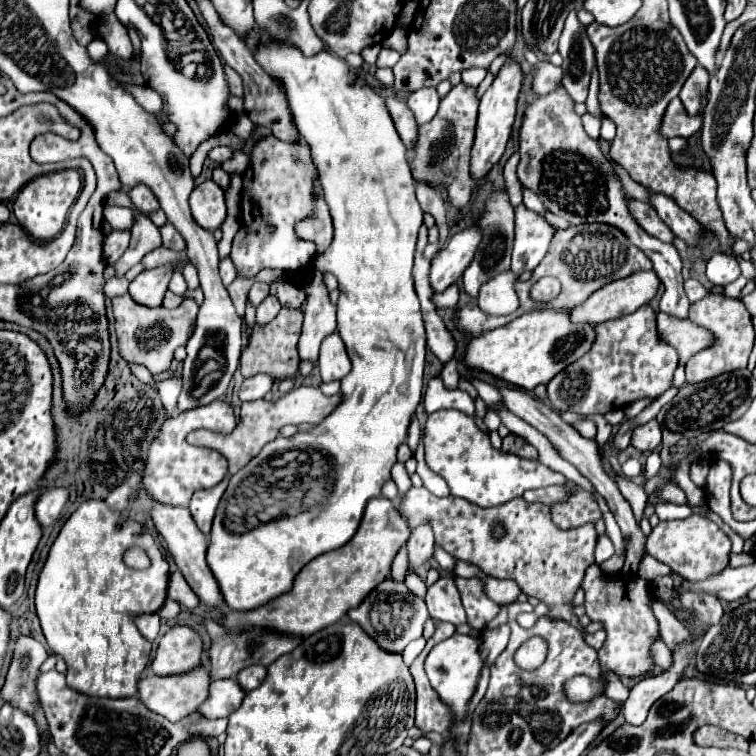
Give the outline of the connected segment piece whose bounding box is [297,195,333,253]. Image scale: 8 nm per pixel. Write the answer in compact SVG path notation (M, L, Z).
M317 197L317 209L315 215L309 221L301 221L297 225L297 233L305 239L311 239L317 243L317 251L325 251L331 241L333 241L333 225L331 225L331 215L329 209L323 201L323 197Z

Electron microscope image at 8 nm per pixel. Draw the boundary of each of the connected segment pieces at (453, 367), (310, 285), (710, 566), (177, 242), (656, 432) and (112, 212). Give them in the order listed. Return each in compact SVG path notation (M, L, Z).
M455 357L455 359L451 359L451 361L445 365L445 369L443 369L443 373L441 373L441 379L443 379L445 387L449 387L449 389L455 389L455 387L457 387L457 381L459 381L457 365L459 365L459 359Z
M313 271L311 279L303 287L307 293L307 309L297 351L301 361L311 361L311 363L317 363L321 341L337 329L335 305L331 305L329 293L323 287L321 277L323 277L321 271Z
M691 515L681 521L659 521L647 537L647 553L657 561L667 563L681 577L699 581L709 577L709 573L717 573L717 569L727 567L731 541L713 521L701 515Z
M167 223L167 225L161 227L161 237L163 237L163 247L175 249L175 251L185 249L185 241L183 241L183 237L177 233L177 229L173 229L171 223Z
M651 419L645 425L639 425L637 429L633 429L633 439L631 445L639 451L653 451L657 445L661 443L661 429L657 419Z
M105 207L103 217L113 229L129 229L133 225L133 213L127 207Z

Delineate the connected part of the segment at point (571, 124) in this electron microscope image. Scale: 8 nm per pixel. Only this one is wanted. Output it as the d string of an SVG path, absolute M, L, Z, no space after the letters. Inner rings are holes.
M563 87L549 95L539 97L527 107L519 139L521 139L519 141L521 161L517 165L519 181L525 187L533 189L553 215L563 217L571 225L581 225L585 221L617 225L629 237L629 241L633 241L633 245L637 245L651 259L655 273L659 275L665 287L665 293L661 297L661 311L671 317L685 319L689 301L683 291L681 257L675 245L649 237L633 221L625 203L627 195L617 175L613 173L613 167L603 157L597 141L587 137L587 133L583 131L581 117L573 111L573 101Z

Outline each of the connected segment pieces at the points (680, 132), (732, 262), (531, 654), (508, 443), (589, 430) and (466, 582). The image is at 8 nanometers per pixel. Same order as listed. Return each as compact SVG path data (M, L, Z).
M675 97L665 109L659 133L665 135L665 137L691 137L699 129L701 129L699 115L697 117L689 117L685 113L679 97Z
M715 253L707 263L707 277L713 285L727 285L741 275L739 263L733 255Z
M531 637L515 651L515 663L525 671L535 671L545 663L547 649L549 645L543 637Z
M509 433L509 435L503 439L501 449L507 451L507 453L515 453L515 455L519 455L519 457L537 459L537 449L535 449L531 443L515 437L513 433Z
M583 419L583 421L577 421L573 427L577 427L577 429L579 429L579 433L581 433L583 437L587 437L587 439L595 439L597 427L595 427L595 423L593 423L591 419Z
M457 577L455 583L457 583L457 589L461 593L461 601L463 601L463 607L467 613L469 627L475 631L485 629L487 623L491 623L497 617L499 605L489 601L489 597L485 597L479 581Z

